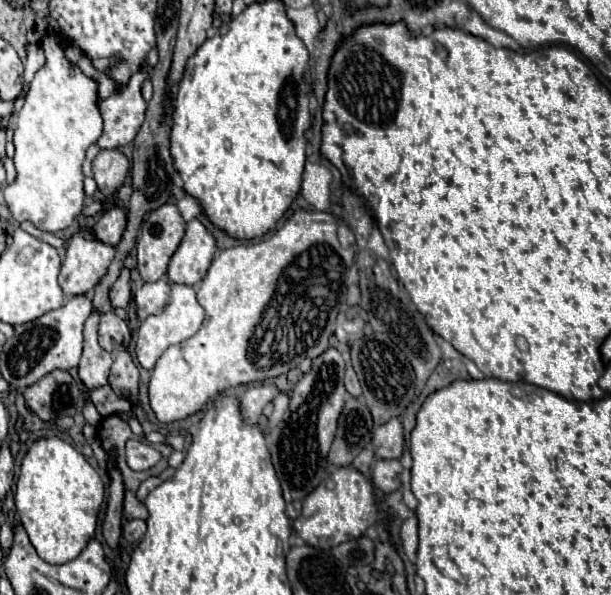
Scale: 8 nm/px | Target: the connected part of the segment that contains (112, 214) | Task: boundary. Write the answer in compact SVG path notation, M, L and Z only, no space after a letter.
M115 205L115 207L109 207L103 211L101 219L95 225L95 235L101 241L115 247L125 231L125 225L127 225L127 209L121 205Z

